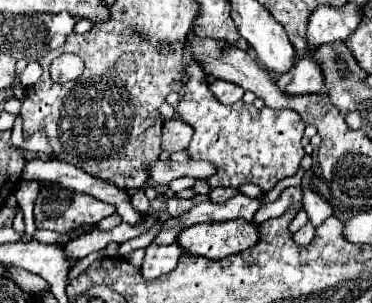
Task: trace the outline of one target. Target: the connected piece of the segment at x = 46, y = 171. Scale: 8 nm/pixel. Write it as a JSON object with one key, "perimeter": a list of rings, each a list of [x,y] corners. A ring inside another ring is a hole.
{"perimeter":[[[30,160],[24,168],[24,180],[38,180],[38,182],[54,182],[60,186],[66,186],[74,192],[90,194],[102,202],[108,202],[116,206],[116,212],[120,214],[122,222],[136,226],[144,222],[144,214],[132,208],[130,194],[126,190],[120,190],[114,184],[108,184],[96,176],[90,176],[88,172],[60,162],[60,160]]]}

